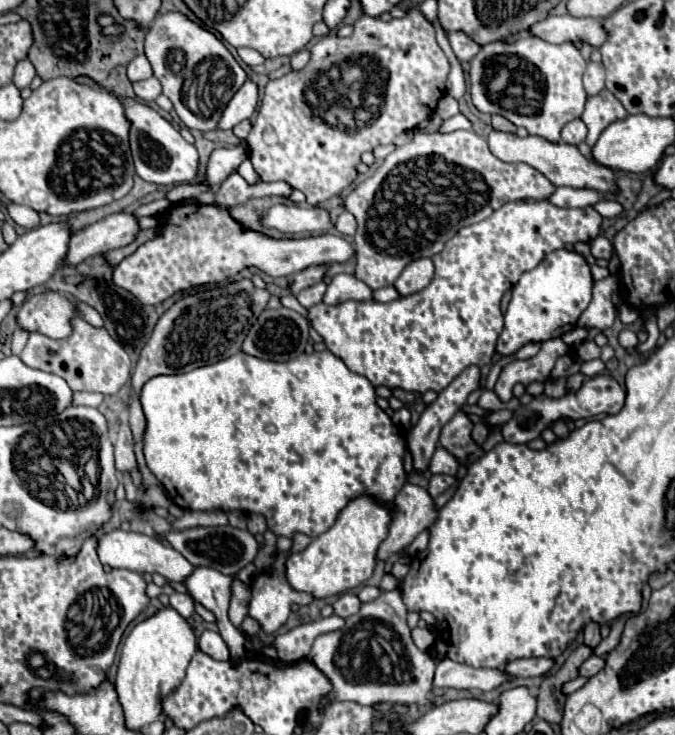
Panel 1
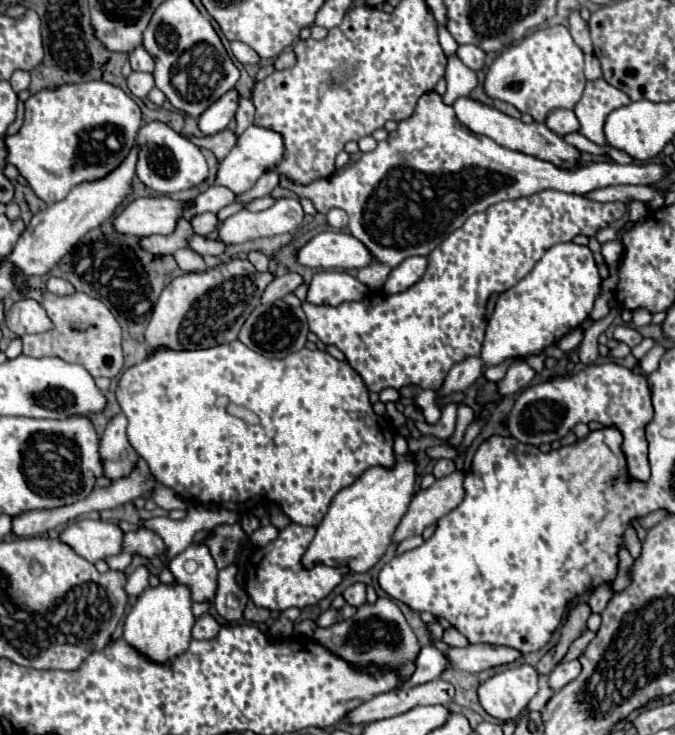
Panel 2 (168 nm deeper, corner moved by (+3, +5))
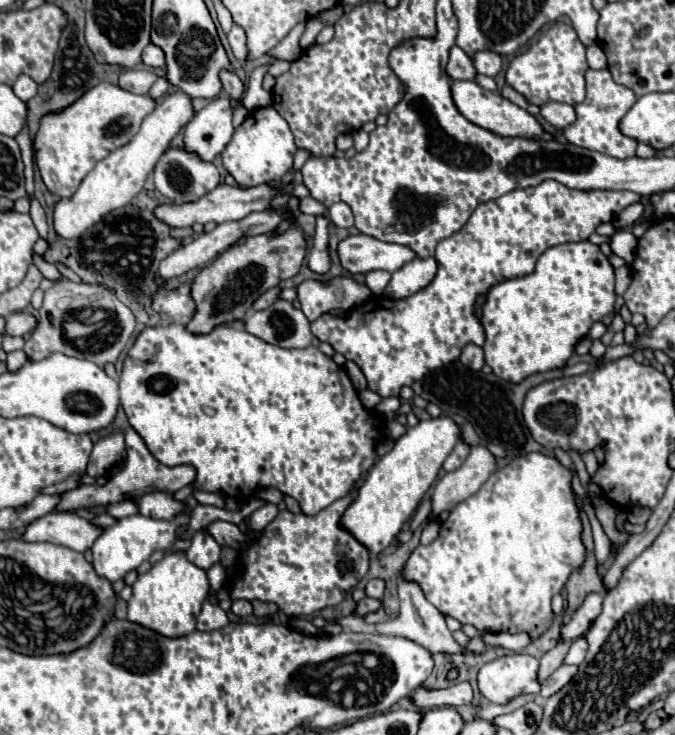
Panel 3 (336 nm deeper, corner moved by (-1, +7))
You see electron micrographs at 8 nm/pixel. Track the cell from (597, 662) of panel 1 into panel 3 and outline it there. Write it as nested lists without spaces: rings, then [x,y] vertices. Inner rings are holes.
[[[560,666],[556,672],[552,672],[546,680],[544,680],[544,688],[542,688],[542,698],[550,698],[552,694],[556,694],[558,690],[562,690],[578,672],[576,666]]]

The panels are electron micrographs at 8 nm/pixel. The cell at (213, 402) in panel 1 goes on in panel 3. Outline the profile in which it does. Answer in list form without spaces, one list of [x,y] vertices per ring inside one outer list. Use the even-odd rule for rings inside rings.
[[[168,324],[168,326],[154,326],[144,328],[134,346],[130,348],[128,356],[124,358],[124,368],[118,378],[120,384],[120,404],[128,416],[130,426],[144,438],[150,452],[166,466],[178,466],[178,464],[192,464],[198,472],[198,478],[194,482],[196,490],[206,492],[220,492],[228,498],[242,500],[250,498],[256,488],[278,488],[282,494],[294,496],[300,502],[300,508],[304,514],[318,514],[322,508],[330,506],[334,500],[346,496],[354,482],[362,478],[370,470],[370,466],[376,460],[376,442],[380,436],[380,418],[376,420],[370,410],[366,410],[342,366],[338,366],[330,356],[322,354],[318,348],[308,346],[302,350],[294,348],[278,348],[274,344],[266,344],[264,340],[258,340],[256,336],[248,334],[242,328],[234,328],[230,324],[222,324],[222,328],[214,328],[214,332],[208,332],[206,336],[198,336],[186,330],[184,324]]]

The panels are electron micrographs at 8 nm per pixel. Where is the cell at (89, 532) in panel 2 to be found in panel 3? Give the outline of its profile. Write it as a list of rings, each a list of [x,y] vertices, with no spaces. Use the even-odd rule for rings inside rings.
[[[50,512],[34,522],[30,522],[24,530],[22,540],[26,542],[52,542],[60,546],[68,546],[72,550],[84,552],[94,544],[102,528],[92,526],[88,520],[72,514],[72,512]]]

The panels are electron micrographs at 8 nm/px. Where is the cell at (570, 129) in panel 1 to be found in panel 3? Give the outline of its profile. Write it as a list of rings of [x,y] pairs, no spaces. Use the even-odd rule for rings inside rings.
[[[550,102],[550,104],[542,104],[540,106],[540,114],[544,116],[546,122],[550,122],[554,128],[564,130],[566,126],[570,126],[576,120],[576,112],[570,104],[562,104],[562,102]]]

